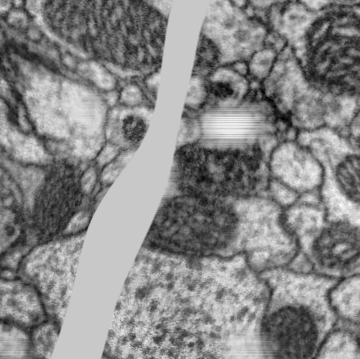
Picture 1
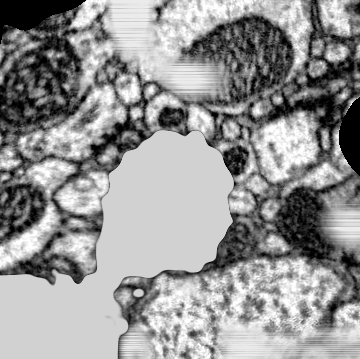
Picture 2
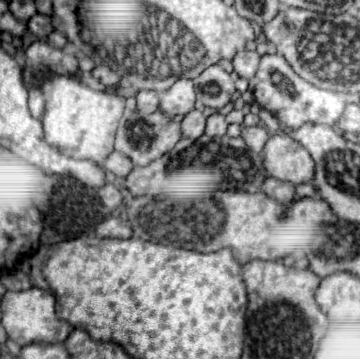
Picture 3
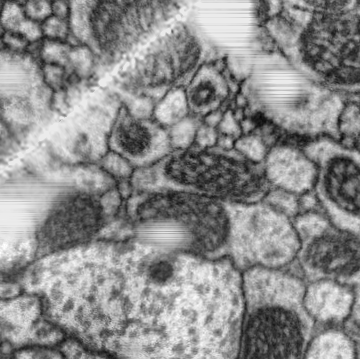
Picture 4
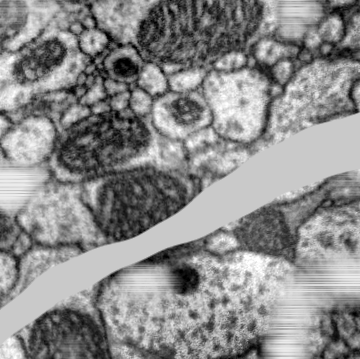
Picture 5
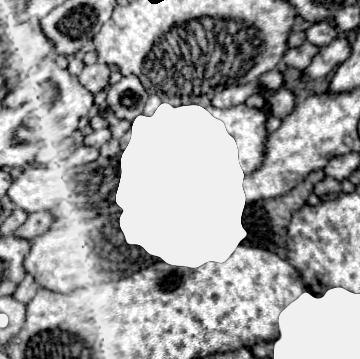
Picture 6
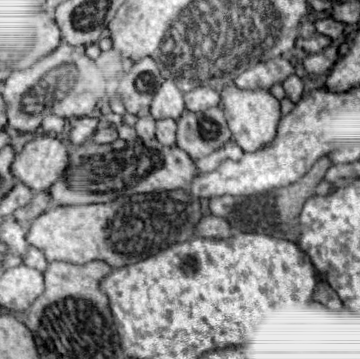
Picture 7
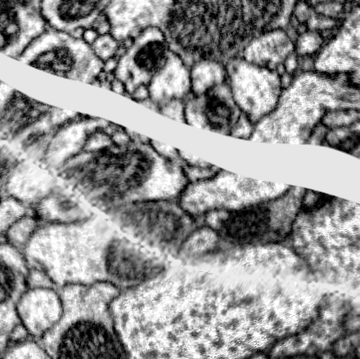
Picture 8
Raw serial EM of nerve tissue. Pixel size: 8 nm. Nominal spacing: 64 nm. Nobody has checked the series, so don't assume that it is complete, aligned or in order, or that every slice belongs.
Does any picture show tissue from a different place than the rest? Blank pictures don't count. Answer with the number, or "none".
none

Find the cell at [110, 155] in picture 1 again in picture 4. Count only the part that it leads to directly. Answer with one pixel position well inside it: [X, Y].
[117, 166]

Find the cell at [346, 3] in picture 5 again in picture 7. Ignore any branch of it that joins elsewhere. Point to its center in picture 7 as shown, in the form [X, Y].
[349, 14]

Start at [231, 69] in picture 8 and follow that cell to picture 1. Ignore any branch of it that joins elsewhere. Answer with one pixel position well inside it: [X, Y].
[68, 117]

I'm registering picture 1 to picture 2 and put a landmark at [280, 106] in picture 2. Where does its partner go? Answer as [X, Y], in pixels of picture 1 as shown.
[65, 66]

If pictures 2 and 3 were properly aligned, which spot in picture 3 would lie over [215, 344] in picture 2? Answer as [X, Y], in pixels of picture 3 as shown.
[163, 311]

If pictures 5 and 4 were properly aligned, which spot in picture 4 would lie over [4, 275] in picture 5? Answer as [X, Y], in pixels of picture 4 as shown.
[313, 300]

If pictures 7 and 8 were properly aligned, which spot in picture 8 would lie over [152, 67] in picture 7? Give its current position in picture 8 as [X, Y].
[159, 39]

